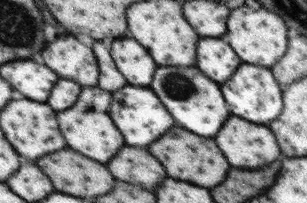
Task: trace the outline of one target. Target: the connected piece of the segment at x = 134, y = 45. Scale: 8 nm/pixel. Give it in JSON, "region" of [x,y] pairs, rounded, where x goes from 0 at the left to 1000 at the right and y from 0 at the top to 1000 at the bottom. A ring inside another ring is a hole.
{"region":[[[388,187],[362,217],[362,276],[420,414],[440,424],[492,414],[505,305],[453,207],[440,207],[433,187]]]}

